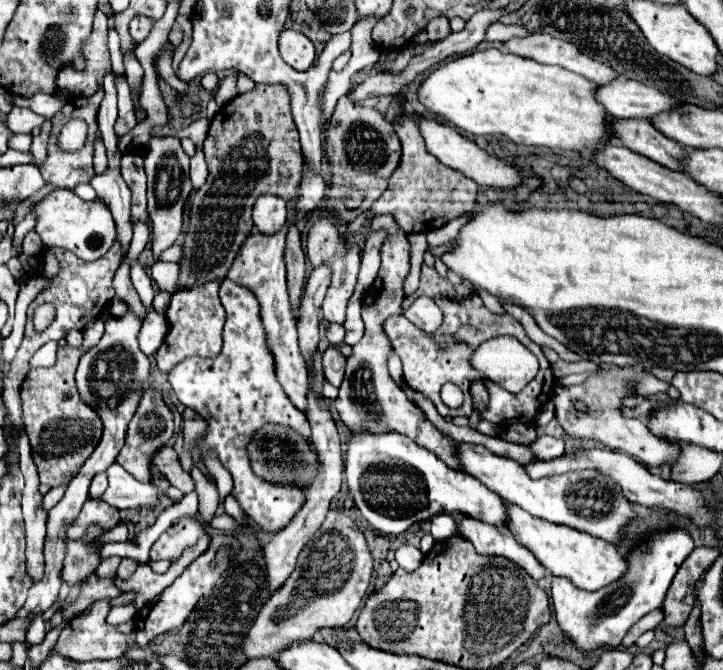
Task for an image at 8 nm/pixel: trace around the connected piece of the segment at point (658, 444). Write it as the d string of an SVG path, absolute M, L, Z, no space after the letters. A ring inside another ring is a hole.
M599 364L599 368L601 368L601 372L590 375L579 385L555 388L551 402L555 406L555 418L561 424L561 428L565 430L565 434L569 438L601 442L603 446L607 446L611 450L619 450L619 452L633 456L635 460L639 460L645 466L663 466L663 464L673 466L681 456L681 448L663 438L653 436L647 428L643 428L641 420L627 420L619 412L621 400L625 396L635 396L635 394L647 396L647 394L655 394L655 392L667 392L669 384L655 378L649 372L635 370L629 366L619 368L619 366L610 364ZM573 400L585 400L585 404L589 404L589 416L581 416L581 412L577 412L573 408Z

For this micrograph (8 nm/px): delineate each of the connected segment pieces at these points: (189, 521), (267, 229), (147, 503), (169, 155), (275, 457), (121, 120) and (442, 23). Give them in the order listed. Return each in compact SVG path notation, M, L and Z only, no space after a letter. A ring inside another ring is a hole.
M185 517L181 522L177 522L175 526L171 526L165 534L159 536L159 540L153 544L151 548L151 562L157 560L169 560L169 562L177 562L185 548L195 546L197 540L206 534L206 525L201 524L194 517ZM191 528L192 533L191 534ZM193 534L196 534L193 536Z
M261 194L253 208L253 222L261 234L275 234L287 222L285 202L273 194Z
M117 462L107 469L111 484L103 498L113 508L155 508L159 504L159 488L153 482L139 482Z
M153 138L149 142L147 158L147 212L151 218L153 258L159 260L161 252L177 242L183 228L183 206L191 194L189 156L183 152L179 138Z
M257 434L247 444L251 458L251 468L263 480L271 484L295 484L299 488L309 488L313 476L317 476L317 452L311 450L307 442L307 460L299 464L295 460L297 450L289 442L277 438L259 438Z
M115 74L115 86L117 86L117 96L119 96L119 118L115 122L115 132L119 136L123 136L137 124L137 116L135 116L135 108L133 108L131 88L123 74Z
M439 16L435 20L431 20L427 24L427 32L429 32L429 40L441 40L445 36L451 34L451 28L449 28L449 20L445 16Z

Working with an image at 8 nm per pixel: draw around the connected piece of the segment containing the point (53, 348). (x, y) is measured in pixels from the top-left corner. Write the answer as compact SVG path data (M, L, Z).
M47 342L31 360L33 366L53 366L57 362L57 342Z

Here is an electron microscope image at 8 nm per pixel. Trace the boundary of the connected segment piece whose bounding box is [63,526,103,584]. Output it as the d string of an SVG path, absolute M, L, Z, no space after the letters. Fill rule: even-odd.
M91 526L85 538L67 542L67 558L63 564L63 582L75 584L95 572L95 568L99 564L99 552L89 548L89 542L99 538L101 534L103 534L101 528Z

